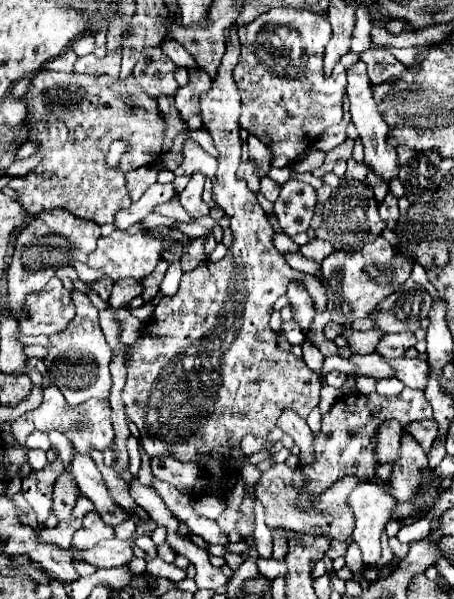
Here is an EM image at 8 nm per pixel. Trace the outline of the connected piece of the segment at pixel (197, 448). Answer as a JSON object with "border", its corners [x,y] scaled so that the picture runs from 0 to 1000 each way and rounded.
{"border":[[[515,37],[515,40],[502,47],[502,60],[507,60],[507,63],[498,67],[498,87],[493,87],[493,93],[489,93],[489,104],[485,104],[485,110],[480,110],[480,120],[476,120],[476,127],[467,130],[463,147],[441,160],[441,180],[445,180],[445,214],[458,217],[458,224],[463,224],[467,234],[471,234],[476,250],[480,250],[480,264],[476,264],[476,267],[480,267],[480,284],[476,284],[476,294],[471,294],[467,334],[471,334],[471,337],[498,354],[498,361],[507,364],[507,384],[511,384],[515,404],[511,404],[511,411],[502,414],[502,424],[498,424],[485,437],[445,437],[445,441],[432,444],[423,454],[405,457],[405,461],[401,461],[401,471],[396,471],[396,484],[392,484],[383,494],[361,494],[361,497],[344,508],[335,531],[317,541],[308,564],[304,564],[291,578],[273,578],[273,601],[278,601],[278,614],[282,614],[282,634],[278,634],[278,644],[273,644],[273,651],[269,651],[269,668],[273,668],[273,678],[278,678],[278,694],[282,694],[282,701],[291,701],[291,705],[304,711],[313,741],[361,745],[361,748],[357,748],[361,758],[379,758],[379,761],[388,761],[392,768],[423,768],[423,771],[432,771],[436,778],[445,778],[445,791],[441,791],[441,798],[423,808],[423,815],[405,815],[405,825],[419,828],[419,831],[449,828],[449,825],[454,825],[454,828],[463,828],[463,825],[471,825],[471,828],[480,828],[480,825],[498,828],[498,811],[485,808],[485,805],[493,801],[498,778],[502,778],[507,768],[511,768],[507,751],[511,751],[515,745],[529,745],[533,731],[537,731],[542,725],[551,725],[551,721],[564,725],[564,728],[573,728],[573,725],[590,725],[590,718],[604,715],[604,708],[608,708],[612,694],[621,691],[621,684],[643,681],[652,691],[661,691],[665,698],[674,698],[674,694],[683,691],[683,684],[700,678],[700,668],[705,668],[705,628],[700,628],[692,618],[683,618],[665,598],[656,598],[656,594],[648,594],[648,591],[639,591],[639,588],[626,588],[626,584],[608,581],[608,578],[612,578],[612,574],[608,574],[608,558],[604,558],[599,548],[590,544],[590,534],[595,534],[595,528],[599,528],[599,511],[604,511],[604,504],[608,504],[621,491],[630,491],[630,477],[634,477],[639,467],[670,467],[670,471],[674,471],[674,481],[678,481],[678,487],[687,487],[687,497],[692,497],[692,508],[696,508],[696,518],[700,518],[700,521],[718,521],[718,484],[714,484],[709,471],[700,471],[692,461],[665,457],[665,454],[639,447],[639,444],[626,437],[621,424],[617,424],[617,421],[604,414],[604,407],[599,407],[599,377],[595,377],[595,371],[590,371],[590,364],[586,364],[586,354],[581,354],[577,344],[568,341],[564,324],[546,314],[546,307],[542,307],[537,297],[524,297],[524,294],[520,294],[524,277],[529,277],[529,227],[524,227],[524,220],[529,220],[529,210],[524,210],[524,197],[529,197],[529,157],[524,157],[524,150],[520,150],[515,130],[511,130],[511,117],[515,117],[515,110],[520,110],[520,104],[524,104],[524,97],[529,97],[529,80],[533,80],[533,77],[529,77],[529,63],[524,63],[524,37]]]}

